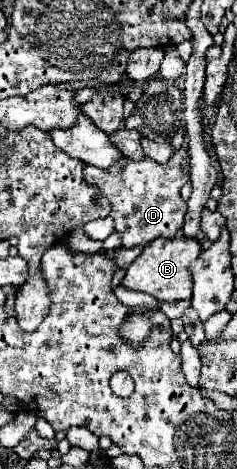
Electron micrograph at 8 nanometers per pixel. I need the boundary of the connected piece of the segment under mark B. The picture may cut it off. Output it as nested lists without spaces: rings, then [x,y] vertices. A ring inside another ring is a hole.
[[[158,237],[150,241],[144,251],[134,259],[134,263],[128,267],[122,287],[132,289],[132,291],[144,291],[158,301],[178,301],[178,299],[190,299],[192,297],[192,275],[188,267],[196,257],[200,255],[200,243],[196,239],[188,237],[174,237],[174,239],[164,239]]]

